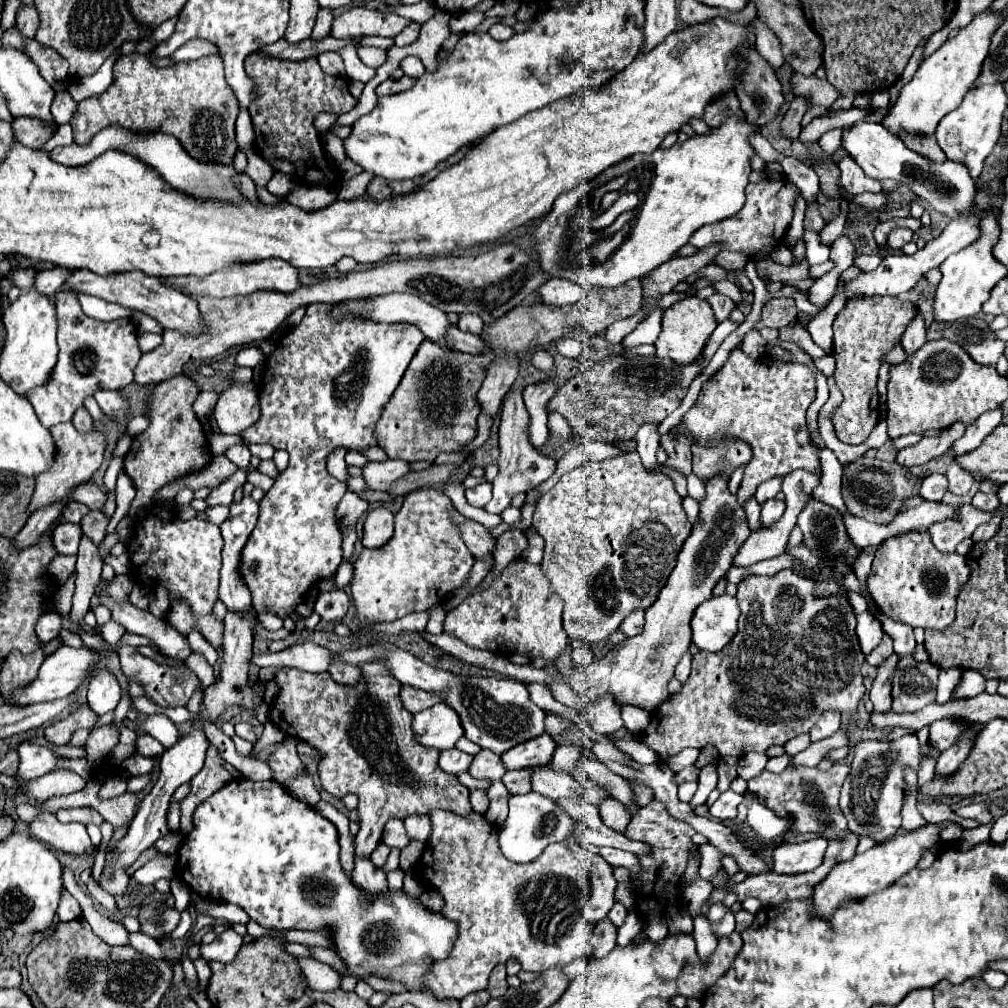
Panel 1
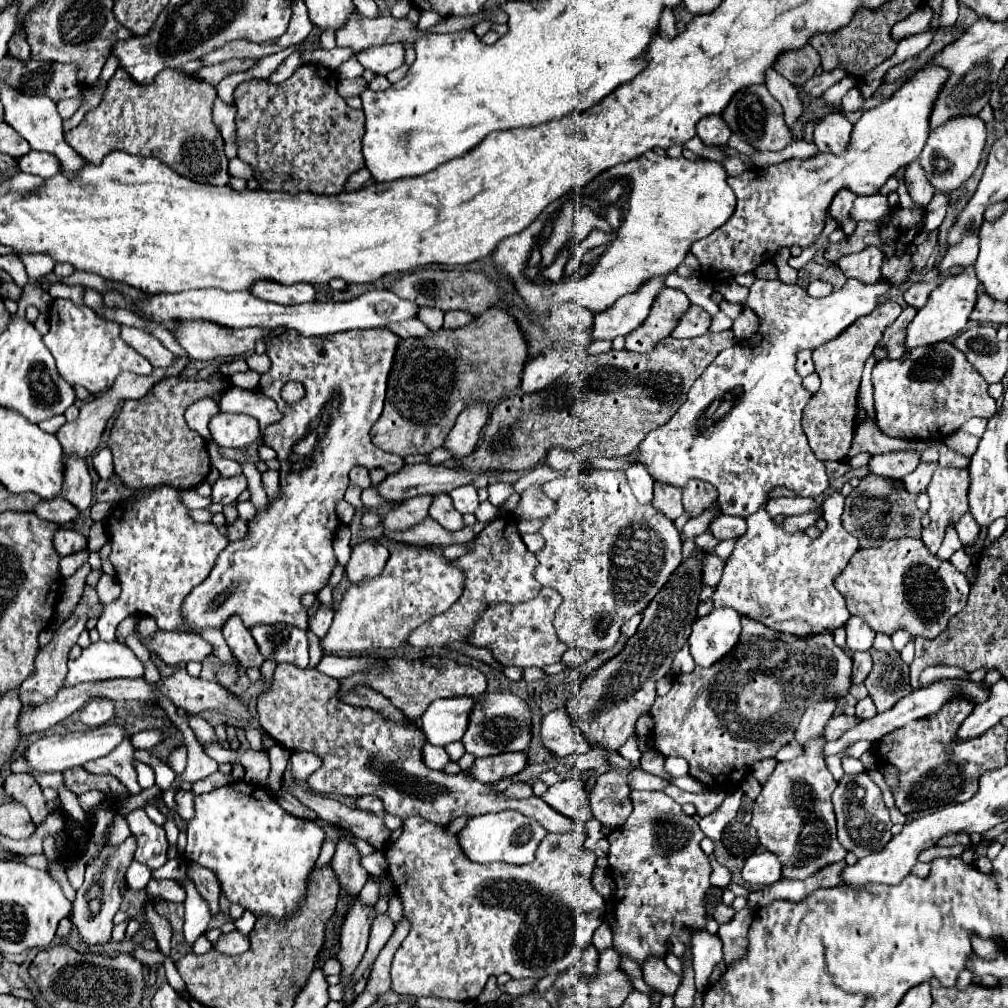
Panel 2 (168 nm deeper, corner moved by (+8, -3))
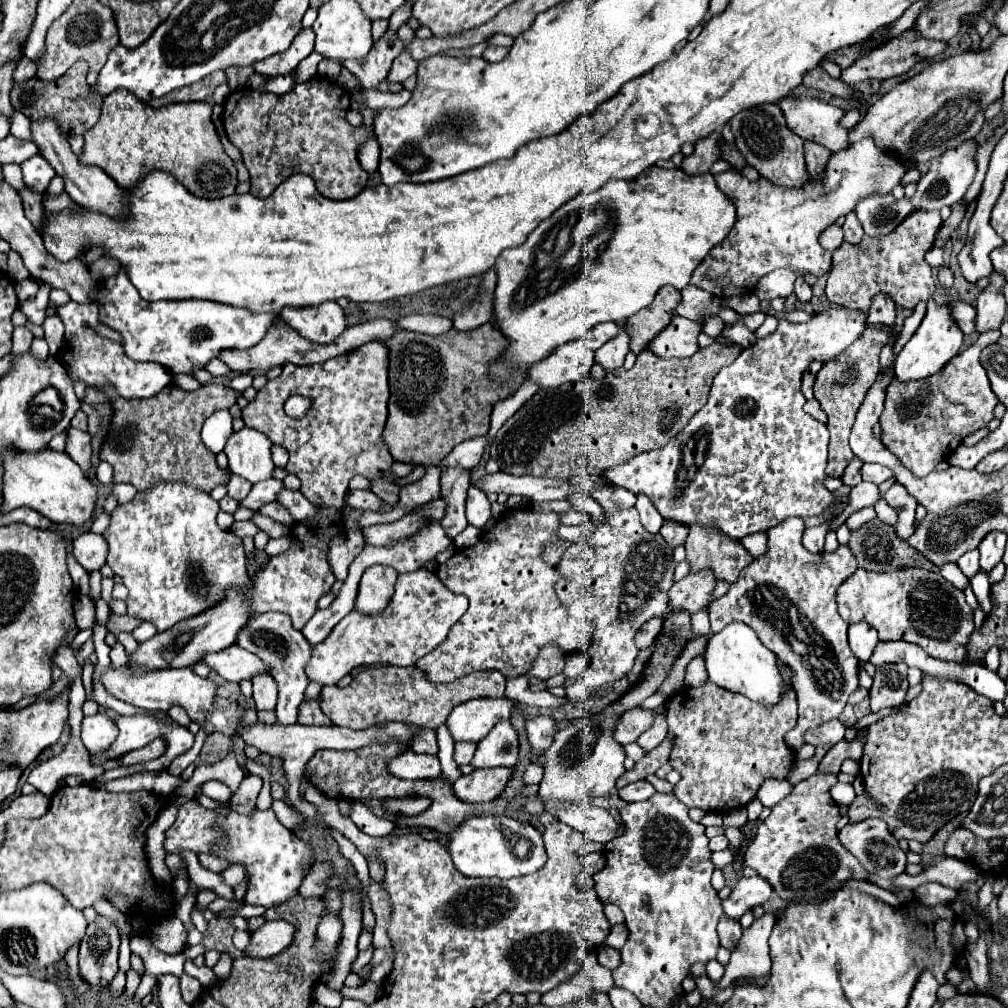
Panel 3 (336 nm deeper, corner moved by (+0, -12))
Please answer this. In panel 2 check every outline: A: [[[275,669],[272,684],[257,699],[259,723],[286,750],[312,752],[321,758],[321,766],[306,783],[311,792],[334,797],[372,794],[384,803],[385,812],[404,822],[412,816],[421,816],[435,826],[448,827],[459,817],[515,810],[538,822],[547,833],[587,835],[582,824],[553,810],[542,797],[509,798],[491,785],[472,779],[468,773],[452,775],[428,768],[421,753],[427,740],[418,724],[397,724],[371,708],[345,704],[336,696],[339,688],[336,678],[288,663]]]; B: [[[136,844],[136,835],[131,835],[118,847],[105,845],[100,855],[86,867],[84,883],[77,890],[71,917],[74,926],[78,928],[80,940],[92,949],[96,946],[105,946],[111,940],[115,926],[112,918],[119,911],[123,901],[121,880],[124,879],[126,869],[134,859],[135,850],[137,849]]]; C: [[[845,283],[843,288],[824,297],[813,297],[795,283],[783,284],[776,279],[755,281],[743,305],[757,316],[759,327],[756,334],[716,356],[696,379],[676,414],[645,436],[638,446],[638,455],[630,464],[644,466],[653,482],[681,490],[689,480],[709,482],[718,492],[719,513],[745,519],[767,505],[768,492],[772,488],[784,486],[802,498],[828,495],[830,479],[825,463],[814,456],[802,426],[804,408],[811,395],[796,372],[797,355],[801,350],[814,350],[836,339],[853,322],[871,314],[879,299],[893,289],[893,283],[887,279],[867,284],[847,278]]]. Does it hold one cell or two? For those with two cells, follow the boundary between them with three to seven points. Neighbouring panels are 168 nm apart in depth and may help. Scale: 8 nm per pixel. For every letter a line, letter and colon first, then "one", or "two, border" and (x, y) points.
A: one
B: one
C: one

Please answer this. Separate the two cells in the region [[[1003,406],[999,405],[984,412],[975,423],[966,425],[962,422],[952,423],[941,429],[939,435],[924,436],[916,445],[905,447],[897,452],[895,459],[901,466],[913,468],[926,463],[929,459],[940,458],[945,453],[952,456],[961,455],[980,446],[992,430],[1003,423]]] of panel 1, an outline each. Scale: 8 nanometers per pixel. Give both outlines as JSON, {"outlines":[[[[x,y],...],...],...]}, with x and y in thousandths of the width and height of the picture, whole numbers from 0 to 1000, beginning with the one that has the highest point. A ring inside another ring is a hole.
{"outlines":[[[[991,402],[980,409],[976,409],[967,420],[959,423],[955,435],[947,438],[941,446],[942,451],[948,452],[964,447],[968,442],[972,442],[975,436],[978,435],[984,427],[995,420],[995,403]]],[[[954,419],[944,420],[942,424],[934,426],[932,432],[917,433],[909,441],[898,443],[890,448],[888,455],[894,462],[906,464],[919,459],[922,455],[933,454],[941,449],[947,438],[955,435],[959,422]]]]}

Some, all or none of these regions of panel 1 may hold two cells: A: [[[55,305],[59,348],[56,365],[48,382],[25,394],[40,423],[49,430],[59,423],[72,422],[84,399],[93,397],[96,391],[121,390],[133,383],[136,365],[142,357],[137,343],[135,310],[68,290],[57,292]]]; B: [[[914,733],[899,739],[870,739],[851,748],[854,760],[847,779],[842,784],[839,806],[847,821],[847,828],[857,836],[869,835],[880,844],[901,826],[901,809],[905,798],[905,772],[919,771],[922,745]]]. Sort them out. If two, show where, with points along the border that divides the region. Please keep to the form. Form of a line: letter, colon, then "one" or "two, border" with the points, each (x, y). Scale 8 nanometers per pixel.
A: two, border (77, 293), (78, 302), (83, 312), (88, 316), (99, 320), (122, 317), (133, 319)
B: one

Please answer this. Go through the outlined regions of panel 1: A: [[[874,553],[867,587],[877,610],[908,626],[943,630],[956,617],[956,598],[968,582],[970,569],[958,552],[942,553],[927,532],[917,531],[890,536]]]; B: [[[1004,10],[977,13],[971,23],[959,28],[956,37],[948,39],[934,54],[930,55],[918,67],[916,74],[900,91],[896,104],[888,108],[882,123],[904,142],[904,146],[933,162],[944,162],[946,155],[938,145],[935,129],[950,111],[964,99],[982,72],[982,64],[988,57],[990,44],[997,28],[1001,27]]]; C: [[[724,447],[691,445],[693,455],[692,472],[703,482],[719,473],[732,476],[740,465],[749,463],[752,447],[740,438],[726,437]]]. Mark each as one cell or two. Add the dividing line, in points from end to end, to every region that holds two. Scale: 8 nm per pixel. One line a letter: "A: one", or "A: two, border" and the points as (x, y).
A: one
B: two, border (934, 134), (921, 135), (902, 129), (898, 133), (899, 135)
C: one

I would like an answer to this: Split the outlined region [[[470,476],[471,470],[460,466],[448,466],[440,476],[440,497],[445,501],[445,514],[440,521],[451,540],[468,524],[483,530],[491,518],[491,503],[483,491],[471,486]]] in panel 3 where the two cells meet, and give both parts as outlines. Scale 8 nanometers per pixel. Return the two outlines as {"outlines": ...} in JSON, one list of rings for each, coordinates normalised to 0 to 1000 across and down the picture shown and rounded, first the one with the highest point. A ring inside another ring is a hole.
{"outlines":[[[[444,462],[437,472],[437,493],[441,497],[441,510],[437,517],[447,536],[465,520],[461,511],[461,496],[467,483],[466,472],[467,466],[456,462]]],[[[470,482],[465,483],[461,496],[461,511],[465,521],[479,526],[487,514],[486,500],[479,487],[472,486]]]]}

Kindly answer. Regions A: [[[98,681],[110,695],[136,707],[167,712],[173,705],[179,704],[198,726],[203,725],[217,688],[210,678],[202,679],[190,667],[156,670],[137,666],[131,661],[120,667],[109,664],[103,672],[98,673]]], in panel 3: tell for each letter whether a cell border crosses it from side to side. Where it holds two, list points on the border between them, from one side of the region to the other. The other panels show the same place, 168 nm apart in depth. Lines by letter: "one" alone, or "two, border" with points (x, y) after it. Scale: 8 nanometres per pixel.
A: one

